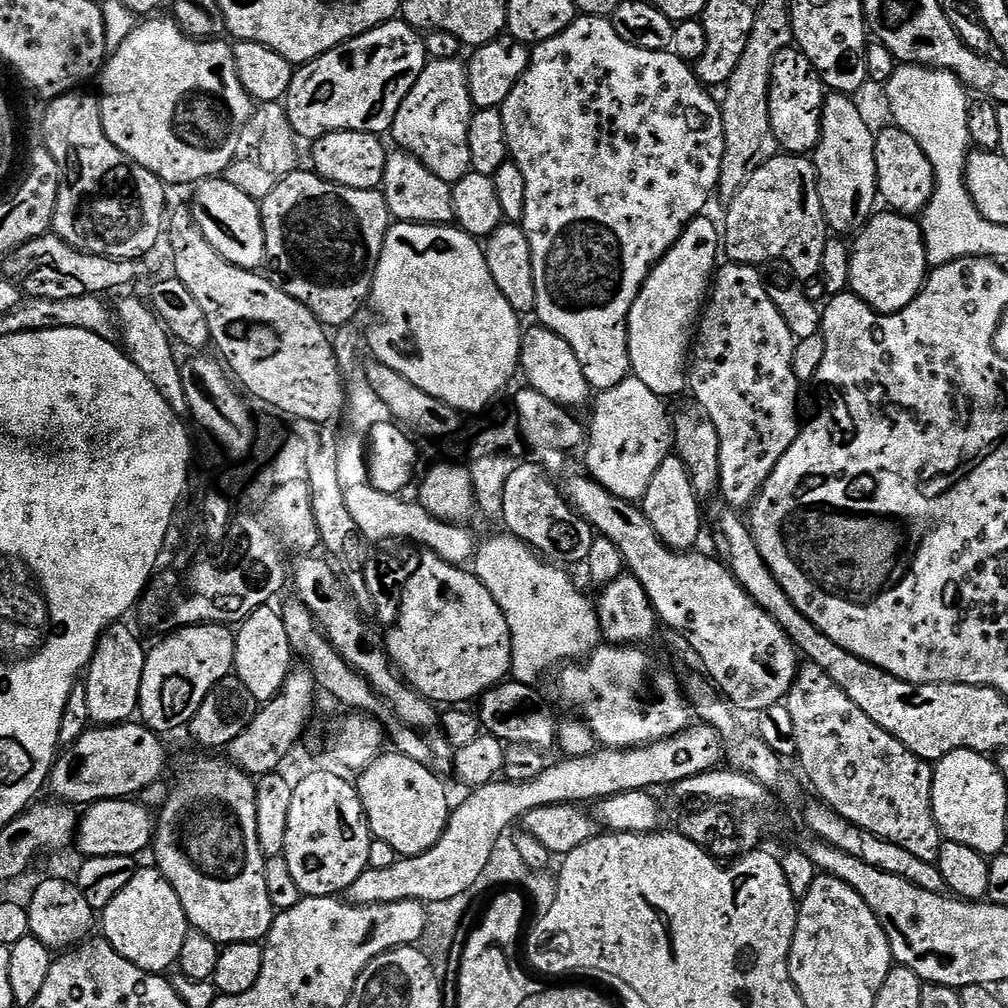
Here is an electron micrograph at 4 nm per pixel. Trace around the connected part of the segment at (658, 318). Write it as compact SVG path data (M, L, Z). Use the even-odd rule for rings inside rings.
M701 214L691 220L678 242L652 268L646 278L634 306L630 306L628 315L628 353L630 354L631 375L640 379L647 389L661 398L676 398L689 387L690 371L690 334L695 333L714 273L718 268L718 259L722 252L722 232L708 214Z

